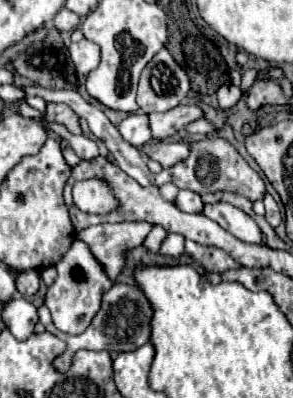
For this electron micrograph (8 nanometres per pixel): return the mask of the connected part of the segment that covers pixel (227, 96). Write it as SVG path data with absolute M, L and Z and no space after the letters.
M221 86L217 90L217 98L219 98L219 108L231 110L241 100L241 88L237 88L237 86Z

